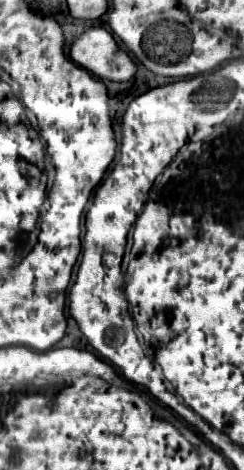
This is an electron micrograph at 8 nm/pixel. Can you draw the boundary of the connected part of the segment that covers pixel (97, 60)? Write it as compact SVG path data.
M102 27L82 33L70 45L70 57L90 73L108 81L122 83L132 79L136 73L132 57L122 51L114 37Z

